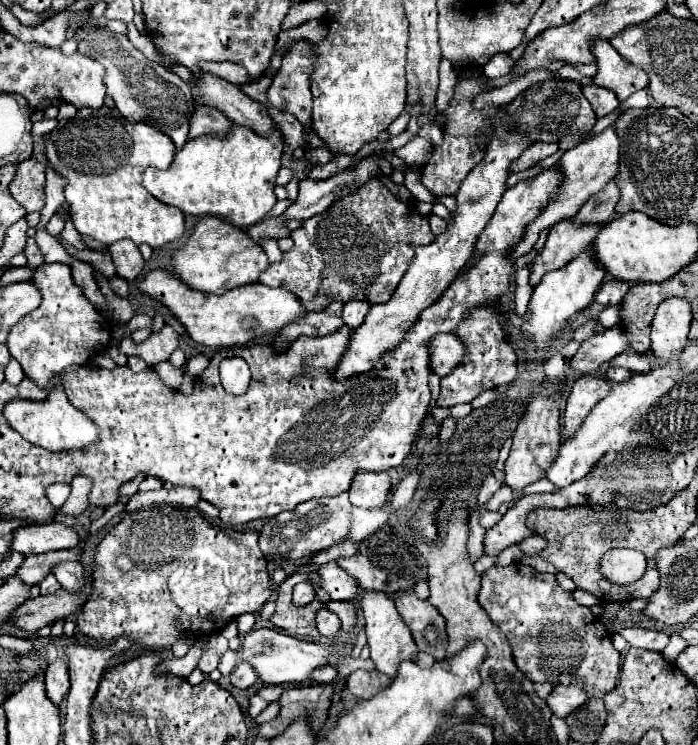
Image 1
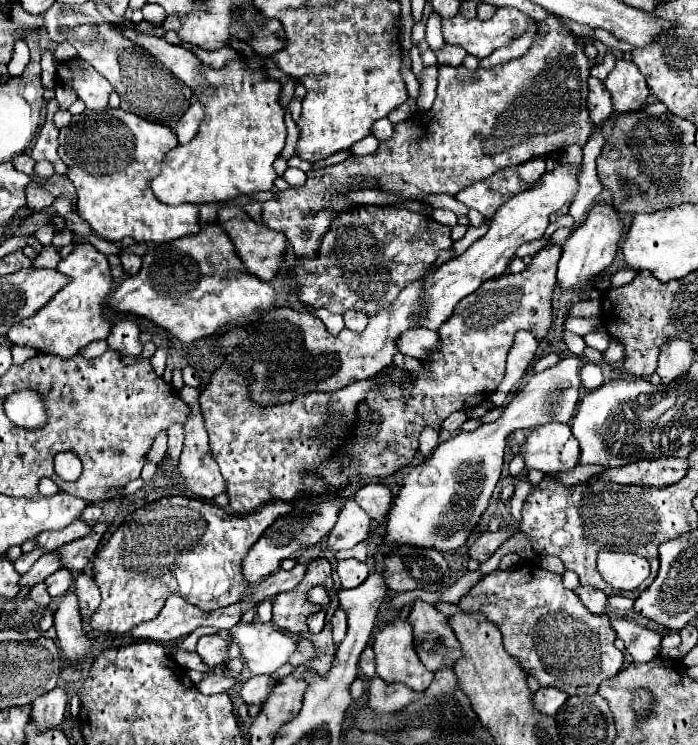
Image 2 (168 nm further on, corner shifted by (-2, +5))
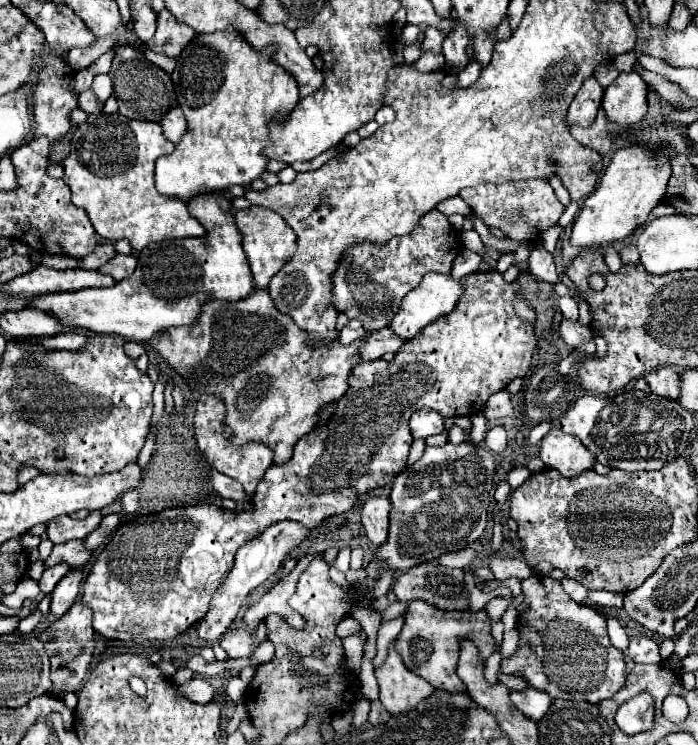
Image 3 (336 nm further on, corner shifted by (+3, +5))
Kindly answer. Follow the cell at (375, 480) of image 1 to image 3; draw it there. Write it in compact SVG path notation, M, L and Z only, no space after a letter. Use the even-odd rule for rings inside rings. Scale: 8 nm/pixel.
M367 495L361 505L361 523L371 543L385 543L389 529L389 509L391 503L385 495Z

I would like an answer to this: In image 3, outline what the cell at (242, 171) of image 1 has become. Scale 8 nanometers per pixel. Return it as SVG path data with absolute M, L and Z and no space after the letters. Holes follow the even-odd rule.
M239 33L197 35L193 45L197 47L187 45L181 51L177 67L171 73L179 107L187 119L187 133L175 145L171 155L163 155L155 161L157 191L165 197L181 201L189 201L203 193L229 189L233 185L251 185L255 179L261 179L269 163L269 159L263 155L263 149L269 145L271 125L285 121L289 111L299 101L299 89L293 75L269 61L269 53L253 53L249 43Z

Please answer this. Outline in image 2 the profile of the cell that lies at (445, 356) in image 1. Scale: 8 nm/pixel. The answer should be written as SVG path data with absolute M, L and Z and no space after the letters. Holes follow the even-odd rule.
M424 327L408 329L406 333L402 333L402 337L398 337L398 351L420 361L428 359L434 347L438 347L438 333Z

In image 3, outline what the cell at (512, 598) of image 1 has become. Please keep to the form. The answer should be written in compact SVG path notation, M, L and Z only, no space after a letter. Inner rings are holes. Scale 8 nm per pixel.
M533 573L531 577L521 581L521 593L525 595L525 603L529 605L519 615L519 645L517 651L503 659L501 673L505 675L521 675L529 687L547 691L553 699L577 699L599 703L605 697L613 697L617 689L625 683L625 659L623 651L611 645L607 635L607 619L587 605L577 605L563 589L557 579L543 577Z

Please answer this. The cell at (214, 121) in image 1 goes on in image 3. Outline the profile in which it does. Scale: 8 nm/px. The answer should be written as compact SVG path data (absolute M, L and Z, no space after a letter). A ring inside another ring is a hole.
M173 107L161 121L161 127L163 127L163 133L169 141L173 143L179 143L183 133L187 131L187 123L185 123L185 117L183 117L183 111L179 107Z

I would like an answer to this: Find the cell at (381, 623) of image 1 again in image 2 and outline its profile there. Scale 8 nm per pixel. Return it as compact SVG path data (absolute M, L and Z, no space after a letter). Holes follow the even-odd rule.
M392 613L394 621L390 621L384 629L380 629L374 637L374 653L376 653L376 673L382 677L382 681L390 683L404 683L412 691L424 691L434 675L422 665L414 651L414 639L412 639L412 627L408 621L398 621L398 613Z

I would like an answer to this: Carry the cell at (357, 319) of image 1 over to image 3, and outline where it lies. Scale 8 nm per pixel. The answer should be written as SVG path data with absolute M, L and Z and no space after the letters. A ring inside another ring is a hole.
M351 319L351 321L341 329L341 333L339 333L339 341L345 343L345 345L349 345L351 341L355 341L355 339L359 339L359 337L363 337L363 335L365 335L365 329L363 329L361 321Z

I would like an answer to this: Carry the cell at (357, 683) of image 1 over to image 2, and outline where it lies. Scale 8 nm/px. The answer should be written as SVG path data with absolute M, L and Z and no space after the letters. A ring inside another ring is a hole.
M380 677L370 681L368 707L376 713L392 713L406 707L410 701L416 701L422 693L414 693L406 685L386 685Z

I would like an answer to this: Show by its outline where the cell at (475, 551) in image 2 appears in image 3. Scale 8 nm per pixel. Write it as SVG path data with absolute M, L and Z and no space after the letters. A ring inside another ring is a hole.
M467 547L467 549L461 549L461 551L455 551L455 553L445 553L439 557L439 563L445 565L445 567L469 567L473 561L477 559L477 551Z

